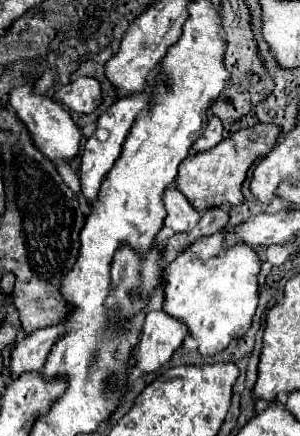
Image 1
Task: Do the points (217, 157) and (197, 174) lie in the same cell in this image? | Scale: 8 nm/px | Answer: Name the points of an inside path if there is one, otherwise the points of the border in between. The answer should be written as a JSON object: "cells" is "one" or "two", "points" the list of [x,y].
{"cells":"one","points":[[194,169]]}

